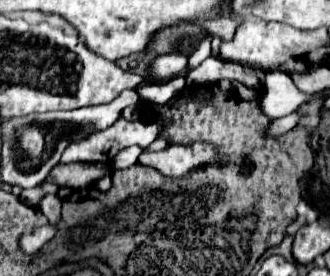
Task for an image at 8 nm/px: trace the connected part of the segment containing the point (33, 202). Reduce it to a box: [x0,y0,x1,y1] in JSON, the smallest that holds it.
[20,183,58,207]

